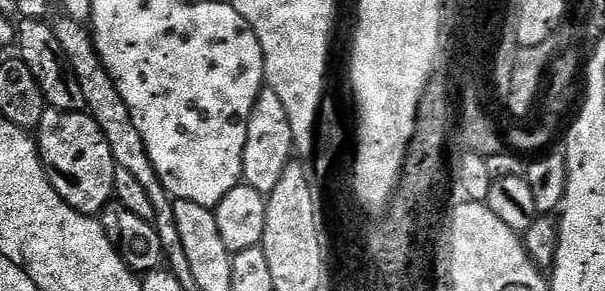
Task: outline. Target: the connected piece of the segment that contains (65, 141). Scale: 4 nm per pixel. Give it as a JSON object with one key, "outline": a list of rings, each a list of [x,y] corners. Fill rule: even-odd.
{"outline":[[[45,109],[35,128],[35,142],[49,184],[65,205],[84,215],[100,216],[114,198],[113,186],[118,165],[112,159],[103,130],[92,117],[85,111]]]}

